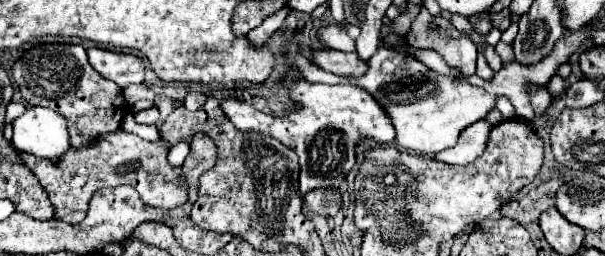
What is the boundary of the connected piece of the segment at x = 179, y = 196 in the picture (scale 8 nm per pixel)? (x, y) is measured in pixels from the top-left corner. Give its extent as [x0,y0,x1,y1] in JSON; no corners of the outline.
[20,130,188,224]

